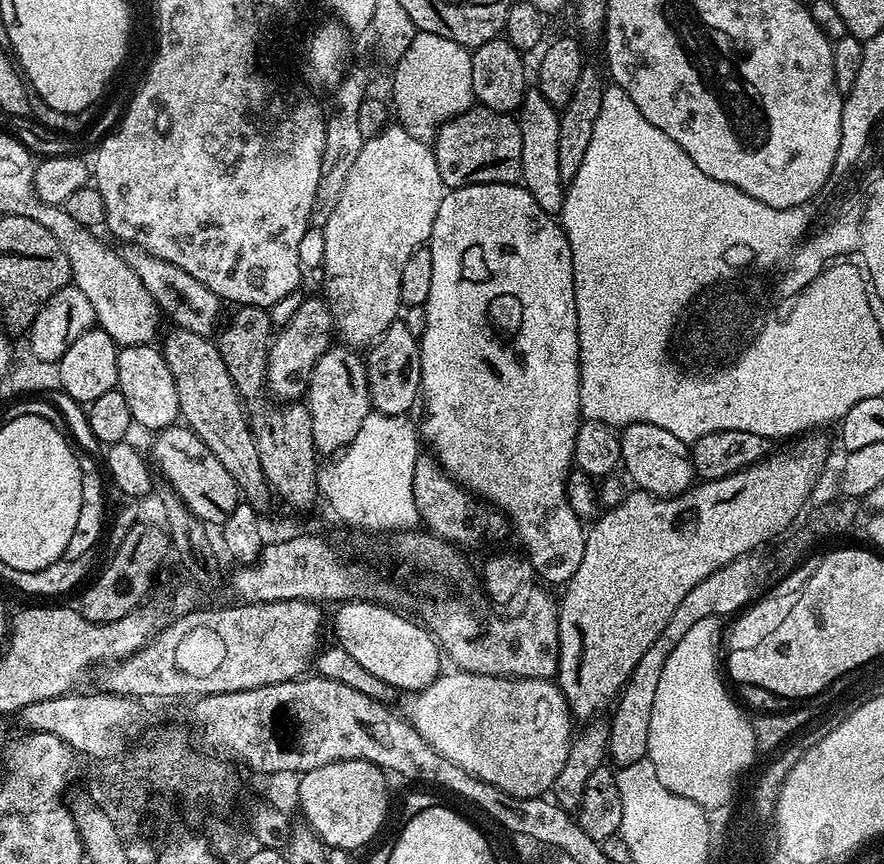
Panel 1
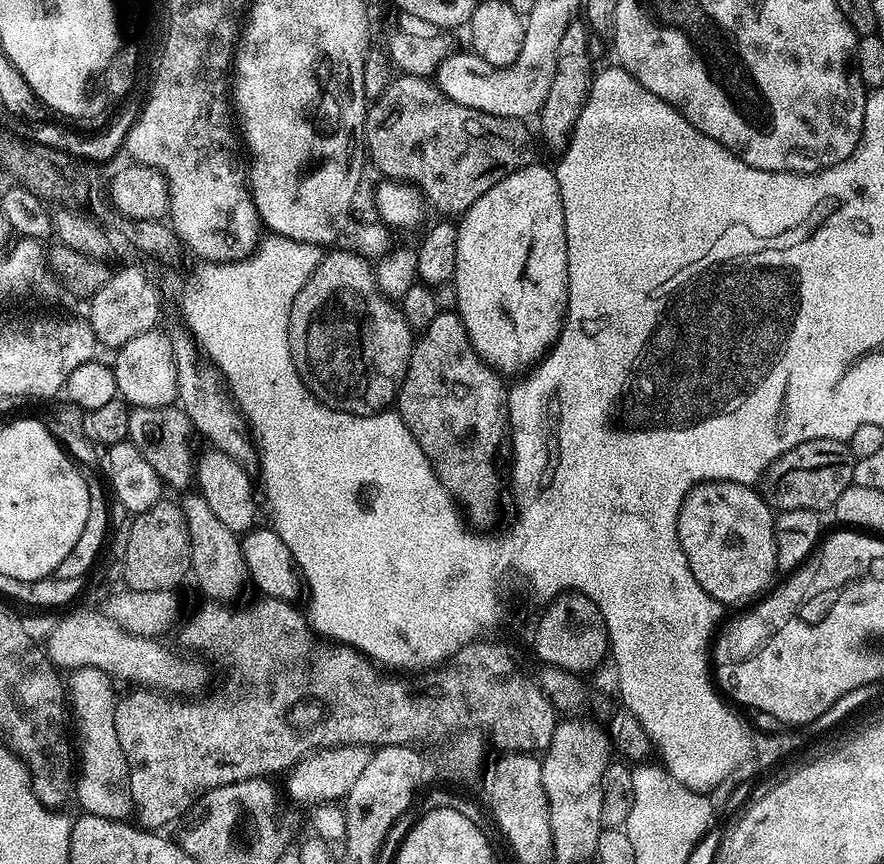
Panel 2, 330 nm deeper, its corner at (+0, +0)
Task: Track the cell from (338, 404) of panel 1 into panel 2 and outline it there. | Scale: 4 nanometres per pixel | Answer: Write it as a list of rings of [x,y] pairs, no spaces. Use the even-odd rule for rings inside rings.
[[[355,250],[329,252],[332,253],[329,256],[327,253],[321,259],[292,303],[288,315],[288,341],[292,361],[304,385],[327,408],[355,416],[373,416],[375,412],[385,411],[400,393],[410,362],[414,330],[378,283],[373,261]]]

